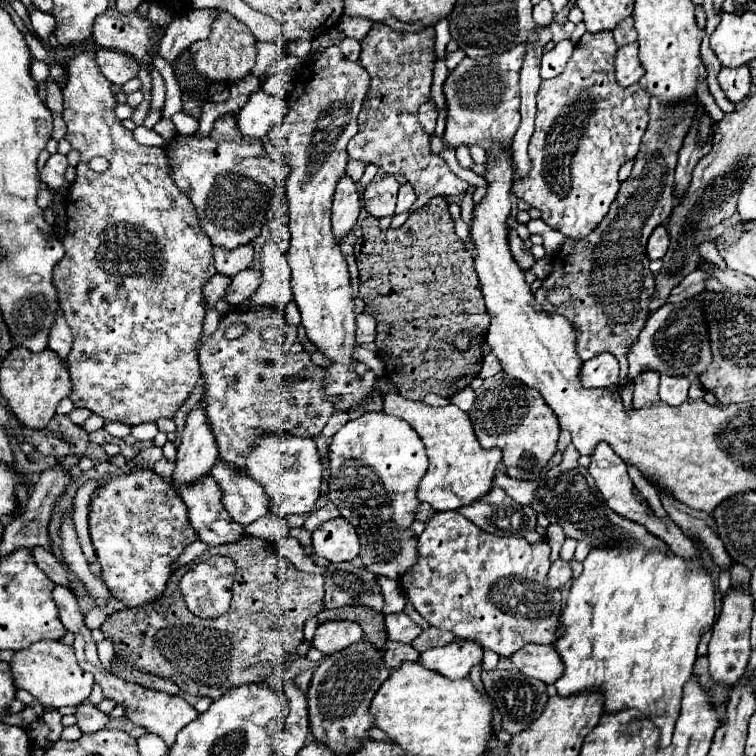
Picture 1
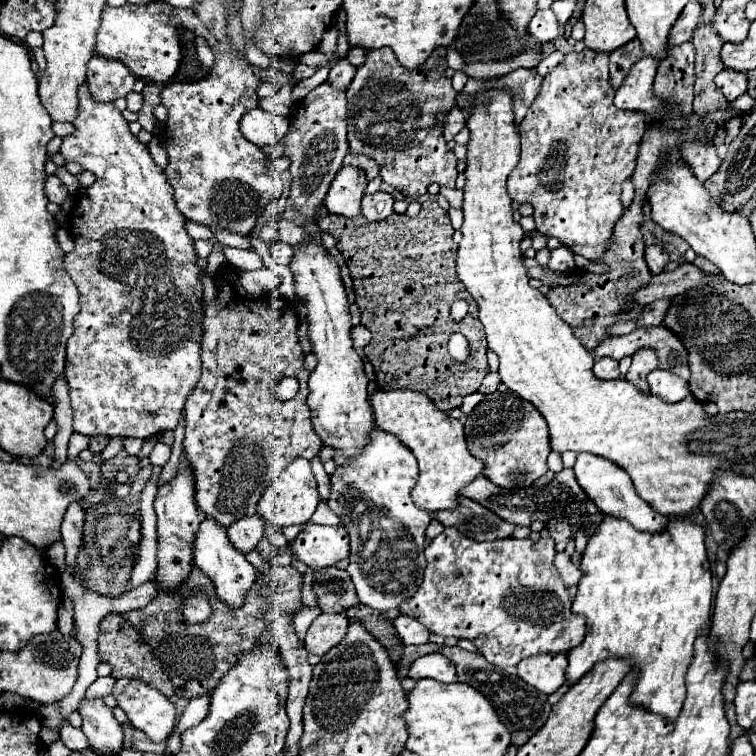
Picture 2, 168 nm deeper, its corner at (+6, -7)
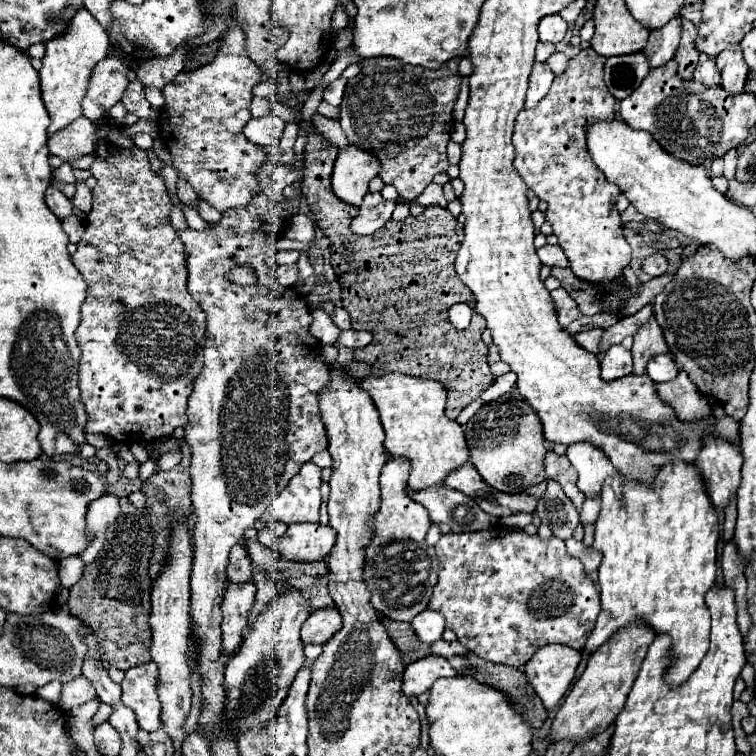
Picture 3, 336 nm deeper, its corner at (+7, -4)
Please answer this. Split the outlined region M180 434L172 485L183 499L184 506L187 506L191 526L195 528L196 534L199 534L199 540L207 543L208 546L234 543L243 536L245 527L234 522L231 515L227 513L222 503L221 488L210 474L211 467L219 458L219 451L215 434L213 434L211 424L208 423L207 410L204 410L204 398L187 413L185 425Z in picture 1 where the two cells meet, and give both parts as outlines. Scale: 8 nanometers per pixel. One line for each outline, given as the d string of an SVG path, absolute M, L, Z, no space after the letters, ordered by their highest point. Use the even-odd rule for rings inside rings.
M204 398L187 413L180 434L172 480L189 485L210 474L211 467L219 458L218 443L208 423L207 410L204 410Z
M207 474L189 485L180 485L174 481L172 485L176 493L183 499L184 506L187 506L191 526L195 528L196 534L199 534L199 540L203 543L207 543L208 546L224 545L224 543L234 543L243 536L245 527L234 522L231 515L227 513L222 503L221 488L218 483L215 483L211 474Z

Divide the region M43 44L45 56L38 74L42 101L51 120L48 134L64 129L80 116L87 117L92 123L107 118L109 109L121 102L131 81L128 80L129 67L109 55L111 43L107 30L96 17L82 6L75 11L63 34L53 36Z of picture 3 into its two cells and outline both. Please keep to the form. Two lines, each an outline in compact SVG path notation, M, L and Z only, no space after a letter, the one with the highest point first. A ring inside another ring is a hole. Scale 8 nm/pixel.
M82 6L81 9L75 11L75 15L70 19L70 24L63 34L53 36L53 39L43 44L45 56L42 68L38 71L39 85L42 101L51 120L47 129L48 134L52 135L83 116L82 100L87 93L89 75L96 66L96 62L109 55L111 43L107 30L86 7Z
M113 55L96 62L89 75L88 89L82 100L83 117L95 123L107 118L109 109L114 107L126 92L129 67Z

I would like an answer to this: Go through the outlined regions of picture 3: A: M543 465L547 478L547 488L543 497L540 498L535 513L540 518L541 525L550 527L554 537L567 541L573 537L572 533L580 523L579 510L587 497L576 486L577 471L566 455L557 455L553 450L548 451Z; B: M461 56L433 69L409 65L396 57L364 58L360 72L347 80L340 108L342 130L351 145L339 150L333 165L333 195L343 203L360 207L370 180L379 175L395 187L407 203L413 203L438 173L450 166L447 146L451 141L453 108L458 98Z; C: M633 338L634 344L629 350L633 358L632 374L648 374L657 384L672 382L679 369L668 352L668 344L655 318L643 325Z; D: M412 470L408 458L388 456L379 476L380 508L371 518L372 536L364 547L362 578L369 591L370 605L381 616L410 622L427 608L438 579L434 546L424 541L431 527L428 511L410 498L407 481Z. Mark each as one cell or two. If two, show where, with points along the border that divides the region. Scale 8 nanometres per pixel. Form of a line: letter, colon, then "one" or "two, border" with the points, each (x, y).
A: two, border (547, 480), (554, 480), (578, 510)
B: two, border (351, 145), (358, 146), (369, 152), (377, 160), (380, 165), (379, 174)
C: two, border (667, 352), (656, 354), (647, 363), (645, 373)
D: one

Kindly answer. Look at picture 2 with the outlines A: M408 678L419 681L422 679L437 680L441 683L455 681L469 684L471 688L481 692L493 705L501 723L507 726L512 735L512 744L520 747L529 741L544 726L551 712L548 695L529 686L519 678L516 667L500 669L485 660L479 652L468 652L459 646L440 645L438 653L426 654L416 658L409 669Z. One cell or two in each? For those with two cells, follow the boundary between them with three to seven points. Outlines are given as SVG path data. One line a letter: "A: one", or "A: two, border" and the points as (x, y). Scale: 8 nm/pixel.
A: two, border (438, 653), (442, 653), (454, 665), (458, 680)

